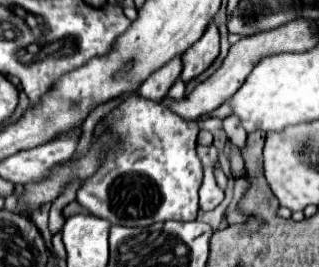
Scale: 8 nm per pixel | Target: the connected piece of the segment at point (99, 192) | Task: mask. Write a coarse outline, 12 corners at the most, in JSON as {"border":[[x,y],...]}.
{"border":[[137,93],[77,203],[125,227],[193,221],[197,123]]}

